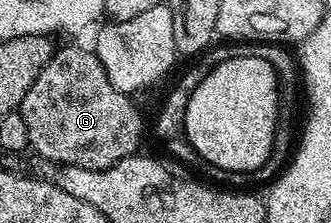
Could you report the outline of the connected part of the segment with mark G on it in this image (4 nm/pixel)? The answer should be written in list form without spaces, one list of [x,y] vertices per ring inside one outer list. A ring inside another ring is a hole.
[[[64,46],[53,53],[38,80],[30,84],[30,92],[26,92],[18,112],[22,120],[26,120],[26,132],[30,132],[29,147],[49,158],[52,164],[105,170],[139,151],[136,149],[144,138],[144,118],[132,102],[135,101],[129,95],[118,92],[118,88],[110,84],[110,76],[106,76],[98,56],[91,49]]]

